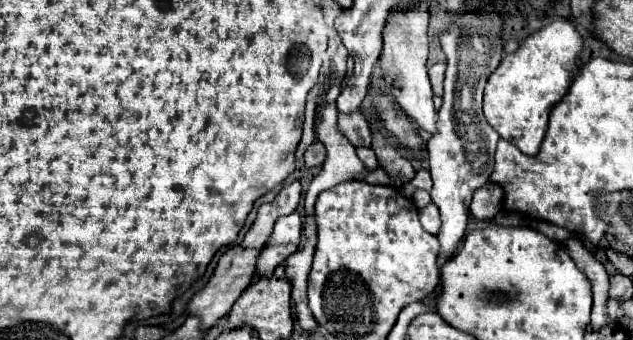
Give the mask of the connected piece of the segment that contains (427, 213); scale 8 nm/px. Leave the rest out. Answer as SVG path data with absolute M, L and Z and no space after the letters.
M430 203L430 205L424 207L424 209L420 209L420 223L422 223L422 227L424 227L428 233L432 233L432 235L436 235L436 233L440 231L442 221L440 221L440 215L438 215L438 209L436 209L434 203Z

